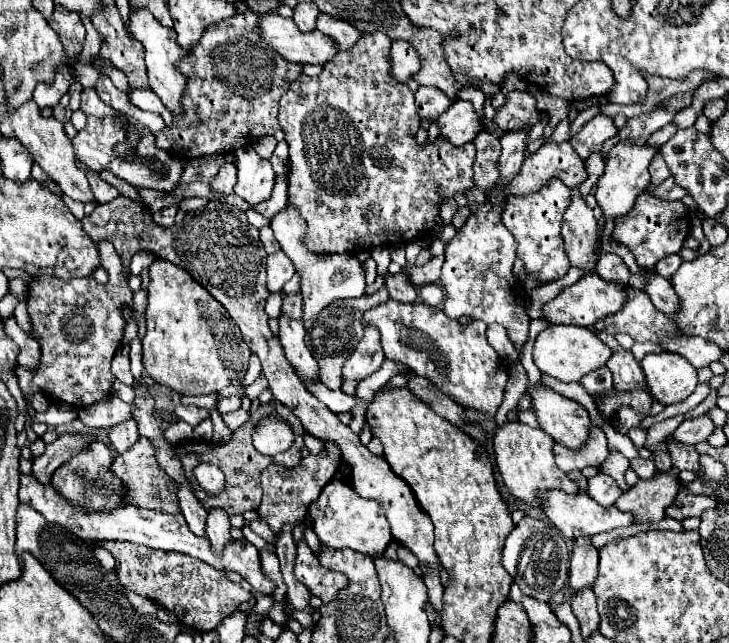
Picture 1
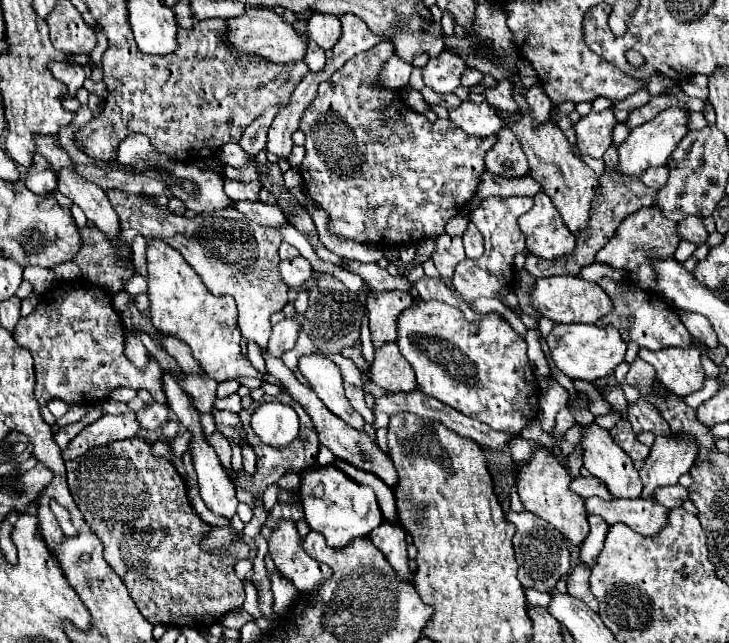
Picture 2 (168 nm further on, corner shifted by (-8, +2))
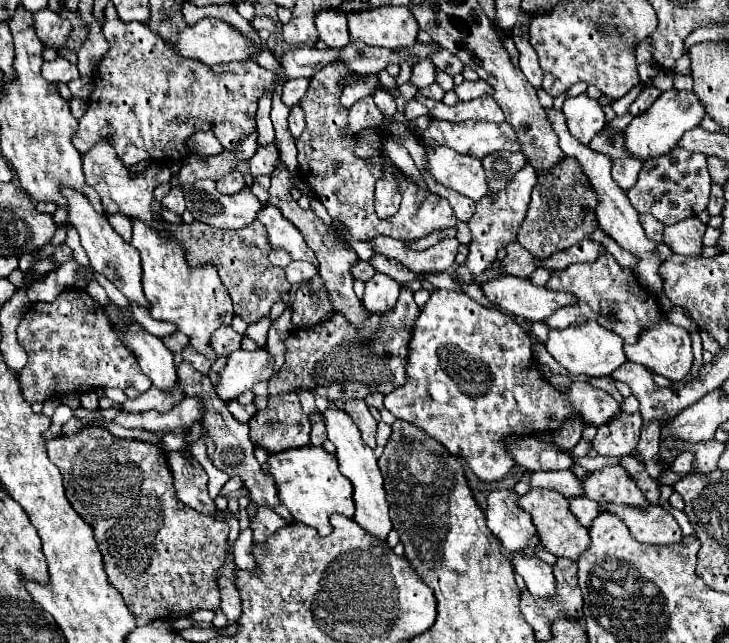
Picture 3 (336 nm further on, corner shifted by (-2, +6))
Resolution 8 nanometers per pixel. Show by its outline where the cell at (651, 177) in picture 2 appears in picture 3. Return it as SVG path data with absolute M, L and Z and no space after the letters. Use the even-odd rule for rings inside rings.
M634 157L616 159L616 161L614 161L614 167L612 167L612 177L614 177L614 181L616 181L624 191L628 191L630 187L636 185L638 173L640 173L642 165L644 165L644 161L636 161Z

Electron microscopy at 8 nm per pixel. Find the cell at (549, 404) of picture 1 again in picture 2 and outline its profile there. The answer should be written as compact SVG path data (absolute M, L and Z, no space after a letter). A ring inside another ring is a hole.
M596 423L590 427L584 427L584 437L582 437L580 445L584 449L584 467L590 471L590 475L598 477L608 487L612 497L618 497L618 499L638 499L640 497L642 481L638 477L638 471L634 469L630 457L626 453L622 453L622 449L618 449L618 445L614 445L614 441L606 433L606 429L598 427Z

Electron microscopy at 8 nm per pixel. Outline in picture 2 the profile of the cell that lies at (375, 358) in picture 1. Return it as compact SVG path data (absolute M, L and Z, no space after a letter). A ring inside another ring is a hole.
M380 291L368 293L368 319L374 347L382 347L386 341L398 337L398 313L412 305L412 297L406 291Z

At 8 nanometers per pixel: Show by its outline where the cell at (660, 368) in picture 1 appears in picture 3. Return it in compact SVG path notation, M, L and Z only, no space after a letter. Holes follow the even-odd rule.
M662 319L658 325L646 329L638 343L636 345L624 345L624 353L626 353L626 359L628 361L634 361L634 363L640 363L644 365L646 369L662 375L662 377L668 377L670 381L682 381L686 379L686 375L690 373L690 367L692 367L692 361L694 361L694 355L692 355L692 341L690 341L690 335L686 329L682 327L676 327L672 323L668 323L666 319Z

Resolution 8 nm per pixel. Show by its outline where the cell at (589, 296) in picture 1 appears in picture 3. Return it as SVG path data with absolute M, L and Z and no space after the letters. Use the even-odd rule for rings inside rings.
M512 275L484 283L482 291L502 309L528 321L546 321L554 315L556 309L576 303L576 297L572 293L538 287L530 279L520 279Z

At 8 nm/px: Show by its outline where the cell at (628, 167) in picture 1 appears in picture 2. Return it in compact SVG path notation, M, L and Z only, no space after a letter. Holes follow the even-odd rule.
M680 107L664 109L652 121L630 131L626 141L618 147L618 153L620 153L618 171L626 173L630 177L638 177L638 175L642 175L642 171L646 171L652 165L666 165L672 151L678 147L682 137L686 137L686 131L688 131L688 111L680 109Z

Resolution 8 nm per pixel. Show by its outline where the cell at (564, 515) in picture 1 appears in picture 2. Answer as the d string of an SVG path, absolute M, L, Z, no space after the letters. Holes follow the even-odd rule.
M598 497L586 499L586 511L600 515L608 525L622 521L644 537L658 535L668 525L668 513L670 513L656 501L646 501L646 499L602 501Z

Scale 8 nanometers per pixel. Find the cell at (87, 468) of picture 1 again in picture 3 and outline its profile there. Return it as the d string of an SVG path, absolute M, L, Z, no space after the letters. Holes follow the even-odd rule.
M88 427L72 437L64 435L50 439L48 455L62 473L66 497L74 511L94 529L108 581L120 589L124 603L136 615L136 623L140 627L152 623L154 619L178 619L188 617L196 609L214 611L220 607L216 571L224 567L230 527L226 521L216 521L214 517L196 513L178 501L174 477L166 455L158 445L136 439L120 439L108 429Z

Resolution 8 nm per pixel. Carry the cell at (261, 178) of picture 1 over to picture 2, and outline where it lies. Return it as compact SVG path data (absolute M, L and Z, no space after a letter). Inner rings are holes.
M224 179L224 191L232 201L256 201L258 199L258 191L260 191L260 183L244 183L244 181L232 181L232 179Z

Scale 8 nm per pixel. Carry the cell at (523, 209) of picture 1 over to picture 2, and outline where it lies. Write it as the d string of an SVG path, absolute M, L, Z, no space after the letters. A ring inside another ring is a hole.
M536 193L534 207L520 219L528 251L542 259L556 259L574 251L576 237L566 229L562 217L546 193Z

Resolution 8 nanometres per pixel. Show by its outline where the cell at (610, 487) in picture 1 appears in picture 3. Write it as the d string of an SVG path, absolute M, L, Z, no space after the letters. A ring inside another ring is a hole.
M568 469L568 471L536 471L530 479L532 487L548 487L564 497L584 497L582 481Z

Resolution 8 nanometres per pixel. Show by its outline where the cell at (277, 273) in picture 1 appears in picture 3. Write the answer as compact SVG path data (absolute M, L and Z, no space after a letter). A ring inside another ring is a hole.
M292 261L284 271L286 271L286 279L292 285L306 283L306 281L310 281L318 273L316 267L312 263L308 263L308 261Z

